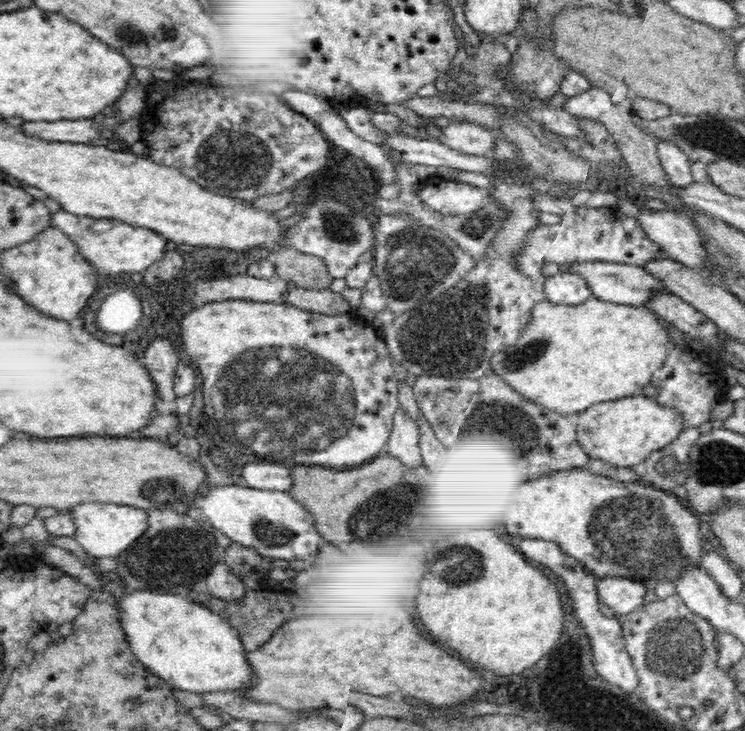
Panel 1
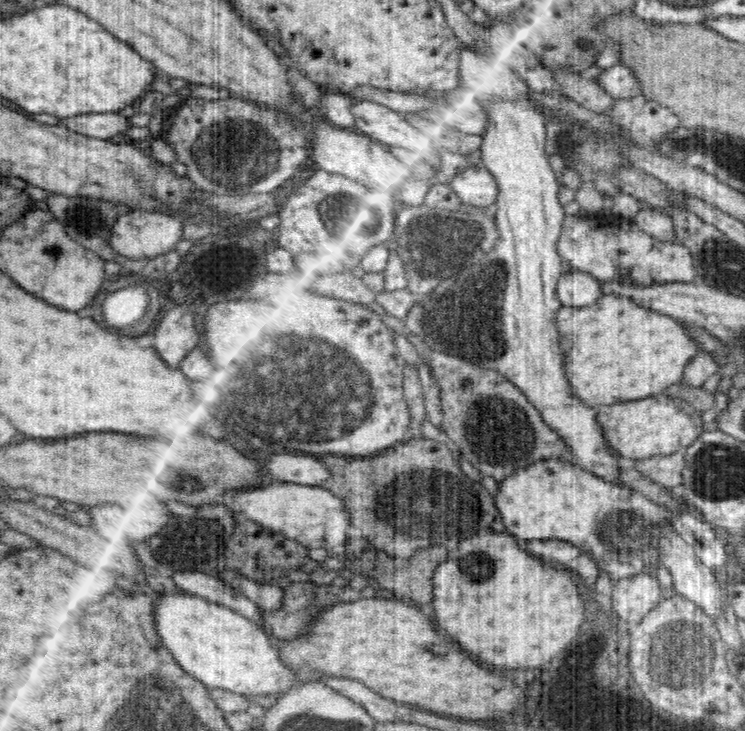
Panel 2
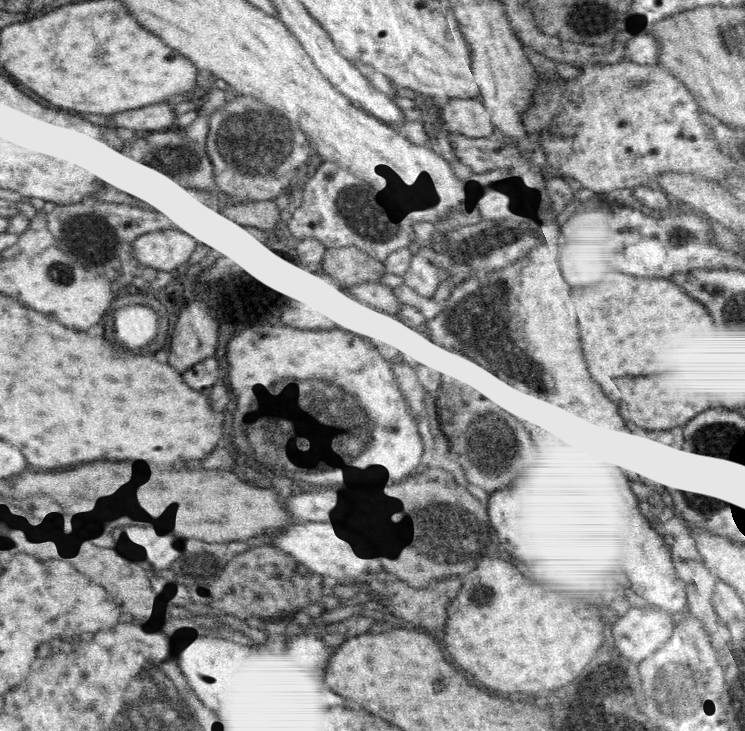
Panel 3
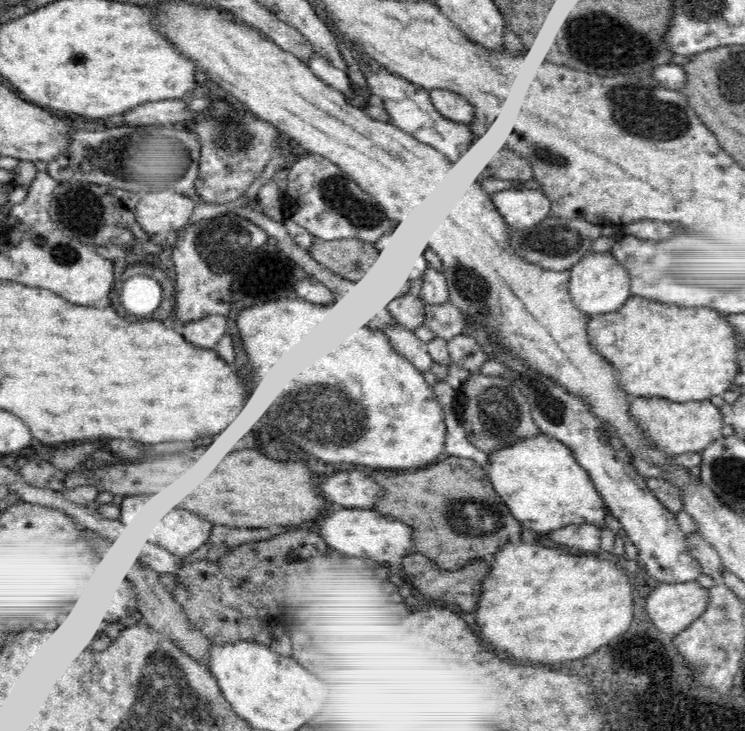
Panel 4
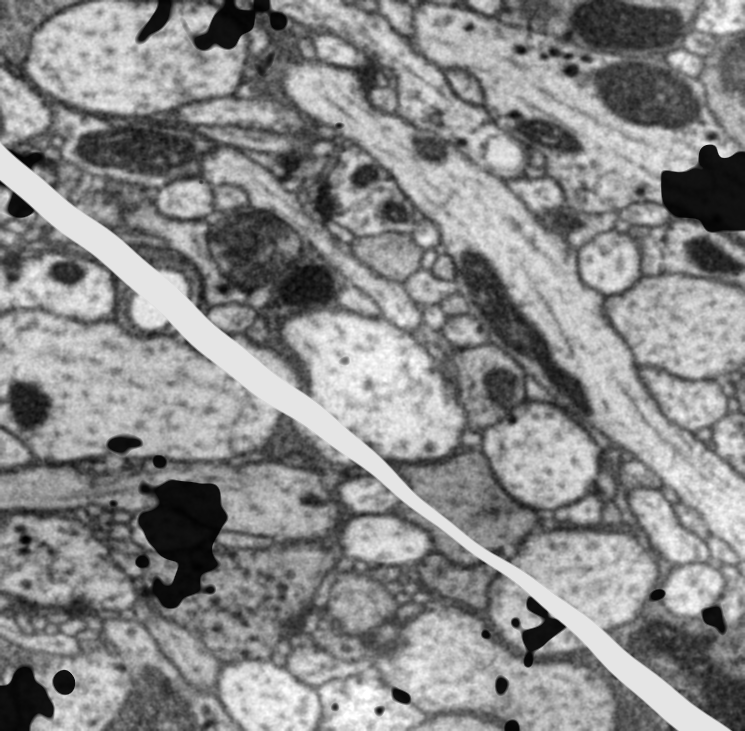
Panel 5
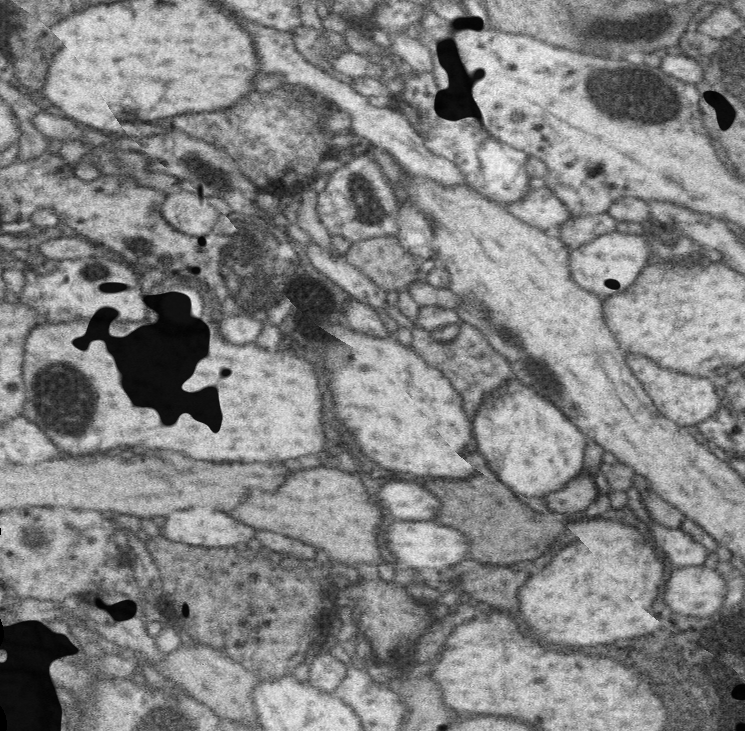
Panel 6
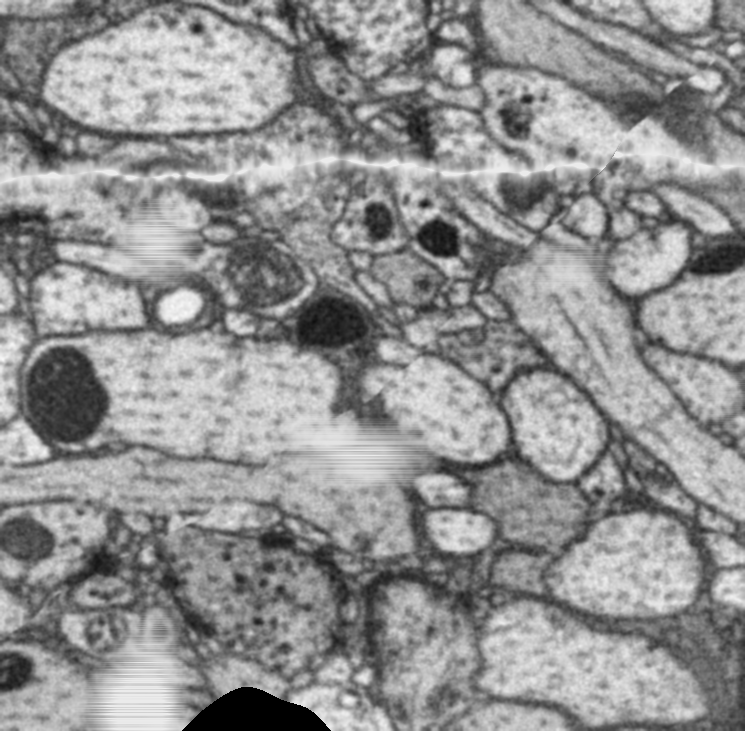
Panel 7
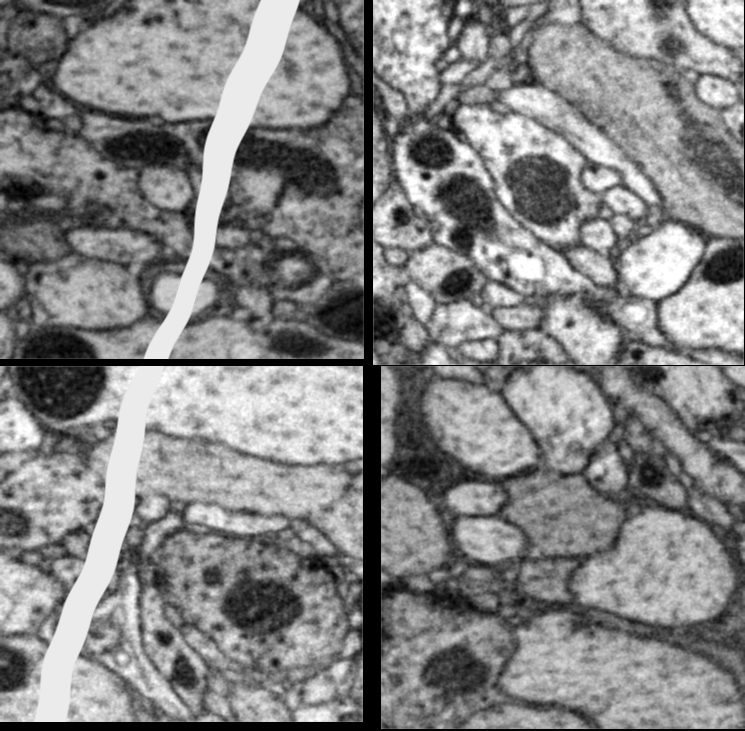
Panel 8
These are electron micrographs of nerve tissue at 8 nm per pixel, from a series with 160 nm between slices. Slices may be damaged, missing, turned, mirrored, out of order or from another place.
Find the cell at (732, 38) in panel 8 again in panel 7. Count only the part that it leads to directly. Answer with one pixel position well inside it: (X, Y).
(685, 5)

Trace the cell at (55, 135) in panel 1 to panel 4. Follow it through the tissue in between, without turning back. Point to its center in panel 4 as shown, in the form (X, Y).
(166, 112)

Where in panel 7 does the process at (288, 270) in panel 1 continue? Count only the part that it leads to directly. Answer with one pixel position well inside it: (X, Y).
(410, 281)

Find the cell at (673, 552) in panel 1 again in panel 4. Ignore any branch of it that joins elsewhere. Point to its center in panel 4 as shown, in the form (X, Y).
(538, 480)

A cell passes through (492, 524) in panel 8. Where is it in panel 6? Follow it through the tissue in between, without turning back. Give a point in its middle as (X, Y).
(421, 545)

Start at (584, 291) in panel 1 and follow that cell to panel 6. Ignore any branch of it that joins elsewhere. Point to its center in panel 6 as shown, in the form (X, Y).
(607, 266)

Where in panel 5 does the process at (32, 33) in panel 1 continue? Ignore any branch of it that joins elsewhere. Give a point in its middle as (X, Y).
(128, 58)

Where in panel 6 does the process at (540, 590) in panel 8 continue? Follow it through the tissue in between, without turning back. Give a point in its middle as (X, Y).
(498, 585)

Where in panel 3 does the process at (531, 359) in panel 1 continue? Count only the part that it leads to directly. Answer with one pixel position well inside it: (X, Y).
(625, 325)

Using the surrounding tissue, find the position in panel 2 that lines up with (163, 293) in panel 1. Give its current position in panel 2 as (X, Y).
(164, 287)

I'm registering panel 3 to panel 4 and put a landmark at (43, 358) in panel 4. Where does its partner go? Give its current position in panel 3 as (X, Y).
(45, 387)

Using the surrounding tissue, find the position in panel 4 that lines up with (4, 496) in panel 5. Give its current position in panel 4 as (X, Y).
(6, 477)

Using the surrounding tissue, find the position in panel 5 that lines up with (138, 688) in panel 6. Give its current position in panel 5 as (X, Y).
(127, 683)

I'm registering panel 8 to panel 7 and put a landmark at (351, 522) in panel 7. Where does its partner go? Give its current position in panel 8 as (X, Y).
(340, 523)

